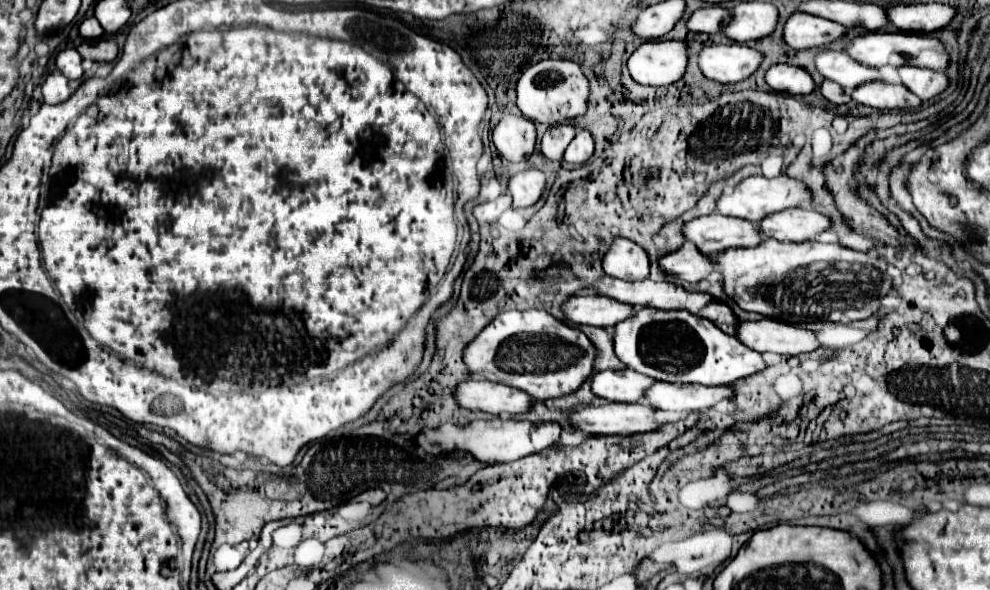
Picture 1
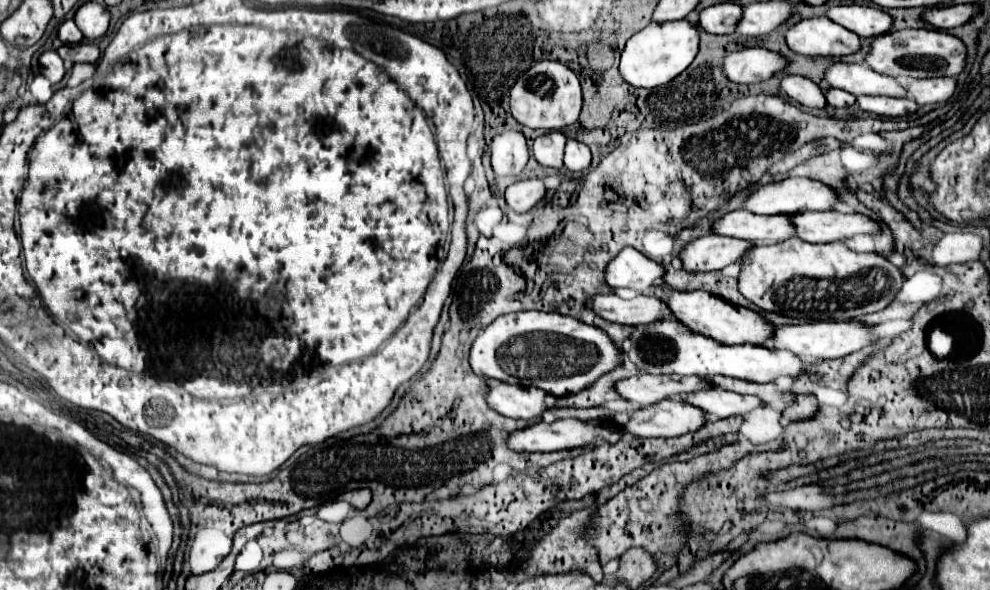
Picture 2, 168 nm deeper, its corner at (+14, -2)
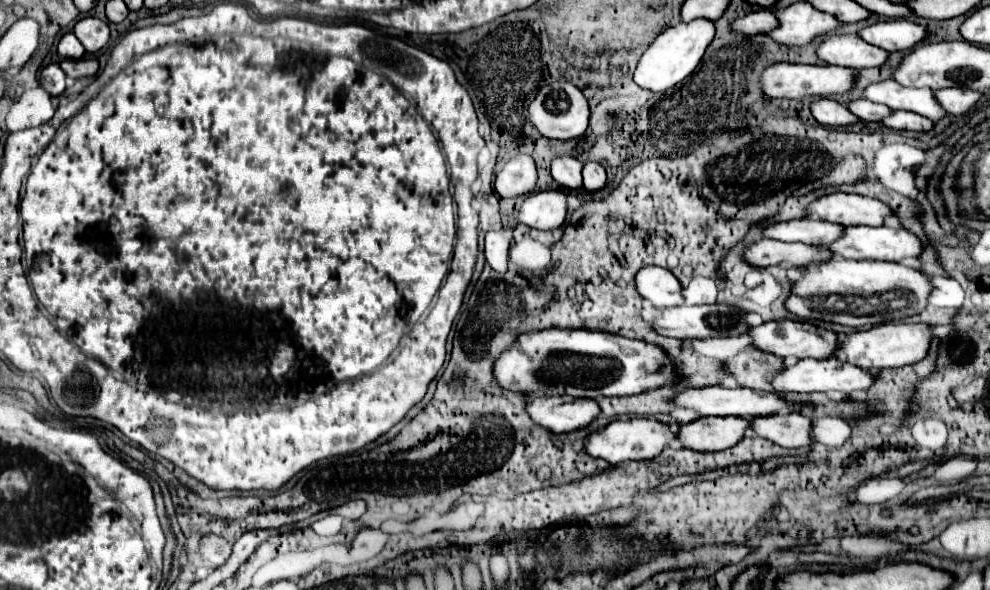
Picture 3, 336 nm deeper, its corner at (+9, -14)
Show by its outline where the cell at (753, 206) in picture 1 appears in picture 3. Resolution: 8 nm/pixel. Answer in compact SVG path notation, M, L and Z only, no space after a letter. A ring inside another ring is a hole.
M834 192L820 200L816 200L810 208L810 218L824 218L828 222L844 224L844 226L884 226L890 216L894 216L894 210L868 196L858 194L846 194L846 192Z

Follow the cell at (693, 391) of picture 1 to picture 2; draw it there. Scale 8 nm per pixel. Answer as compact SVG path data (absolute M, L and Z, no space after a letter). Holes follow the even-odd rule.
M707 388L701 392L689 392L683 396L669 396L669 400L679 400L683 404L693 404L707 414L715 414L719 418L739 416L743 412L755 410L761 406L757 396L741 396L723 388Z

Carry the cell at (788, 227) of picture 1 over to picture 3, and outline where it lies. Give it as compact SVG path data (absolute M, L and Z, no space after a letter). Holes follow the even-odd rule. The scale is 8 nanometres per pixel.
M852 226L846 234L830 244L830 250L844 258L854 260L888 260L900 262L902 258L918 258L924 244L904 228L872 228Z

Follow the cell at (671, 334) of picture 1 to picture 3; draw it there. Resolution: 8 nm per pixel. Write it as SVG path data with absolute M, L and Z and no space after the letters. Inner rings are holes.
M804 358L798 360L796 364L784 368L772 382L776 392L830 392L830 390L838 390L842 394L850 394L854 390L868 390L876 380L876 372L872 370L864 370L858 368L854 364L842 364L840 360L828 358L828 360L814 360L814 358Z

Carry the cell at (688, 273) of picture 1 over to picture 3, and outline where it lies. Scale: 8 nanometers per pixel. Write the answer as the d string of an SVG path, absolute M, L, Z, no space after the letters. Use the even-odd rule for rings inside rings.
M760 238L750 244L744 252L744 258L754 266L772 266L772 264L790 264L790 266L810 266L820 260L830 260L832 252L820 246L808 244L786 244L780 240Z

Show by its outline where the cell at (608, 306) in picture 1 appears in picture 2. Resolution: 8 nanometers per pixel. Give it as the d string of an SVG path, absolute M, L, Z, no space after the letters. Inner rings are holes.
M597 294L589 300L589 306L599 318L623 326L649 324L663 318L663 312L665 316L671 316L669 308L655 296L635 296L625 300L615 294Z

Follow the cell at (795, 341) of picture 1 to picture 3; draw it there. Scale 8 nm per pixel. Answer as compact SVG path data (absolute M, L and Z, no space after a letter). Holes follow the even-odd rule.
M886 322L874 326L870 330L858 330L854 334L842 336L842 348L838 348L836 358L842 362L856 364L868 370L882 370L882 368L900 368L906 364L916 364L926 358L932 340L932 326L918 322L918 324L904 324L904 322Z

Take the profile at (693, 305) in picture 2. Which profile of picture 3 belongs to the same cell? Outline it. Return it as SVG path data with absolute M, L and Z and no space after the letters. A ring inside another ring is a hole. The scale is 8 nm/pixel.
M784 320L784 322L764 322L758 328L750 328L752 344L760 350L772 352L782 358L830 358L830 352L834 352L834 344L838 344L838 332L826 330L808 322L796 322L796 320Z

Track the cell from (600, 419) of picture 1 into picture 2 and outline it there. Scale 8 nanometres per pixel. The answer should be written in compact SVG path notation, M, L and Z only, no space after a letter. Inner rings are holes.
M661 400L653 406L637 408L625 424L621 424L621 432L633 434L637 438L673 438L703 426L703 412L683 402Z

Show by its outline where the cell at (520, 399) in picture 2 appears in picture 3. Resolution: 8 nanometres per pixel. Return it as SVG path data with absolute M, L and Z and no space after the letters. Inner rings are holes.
M536 396L528 400L526 410L534 422L542 424L554 434L588 428L600 416L596 400L570 398L570 396L558 396L558 398Z

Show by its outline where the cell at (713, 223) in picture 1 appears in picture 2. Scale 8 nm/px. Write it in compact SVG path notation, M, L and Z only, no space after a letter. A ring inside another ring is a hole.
M745 210L727 212L711 224L711 234L749 240L751 244L775 244L793 236L791 216L755 216Z

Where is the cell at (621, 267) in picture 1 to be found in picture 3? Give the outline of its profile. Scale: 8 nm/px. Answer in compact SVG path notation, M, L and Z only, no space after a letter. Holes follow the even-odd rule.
M646 266L636 274L636 288L640 296L650 300L658 308L670 308L684 304L680 280L666 268Z

